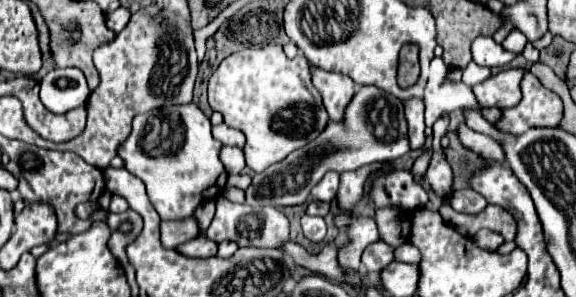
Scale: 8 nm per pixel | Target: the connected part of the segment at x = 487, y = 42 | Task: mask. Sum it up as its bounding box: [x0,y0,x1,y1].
[472,36,518,68]

